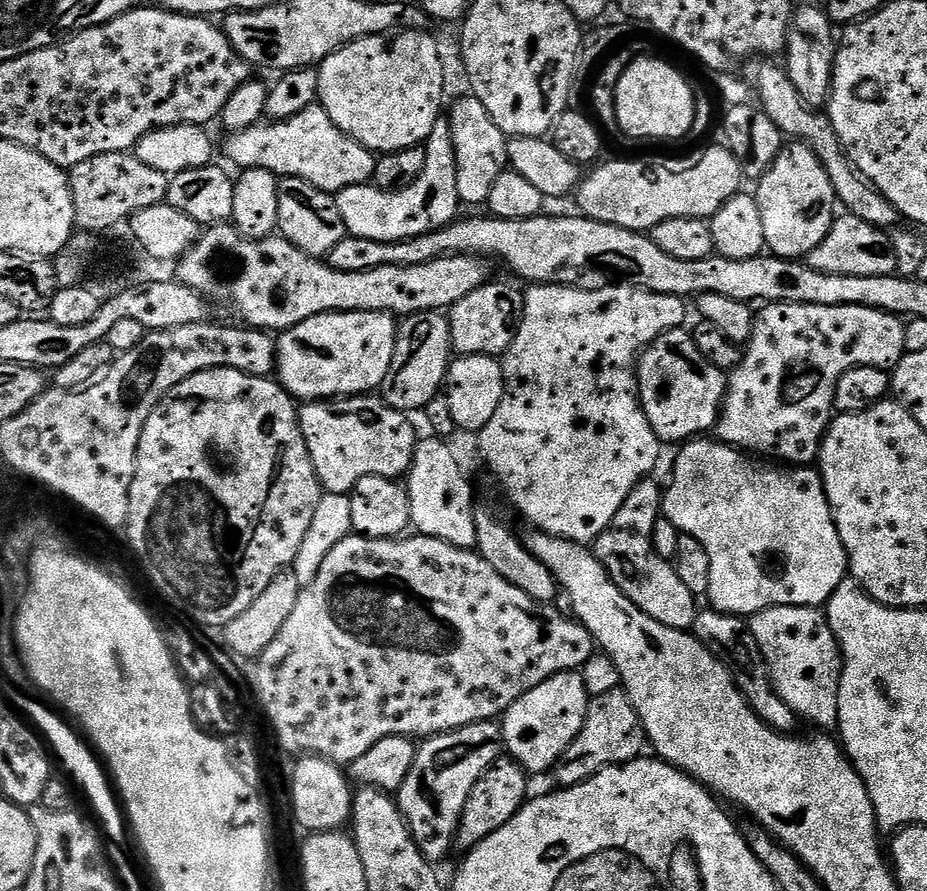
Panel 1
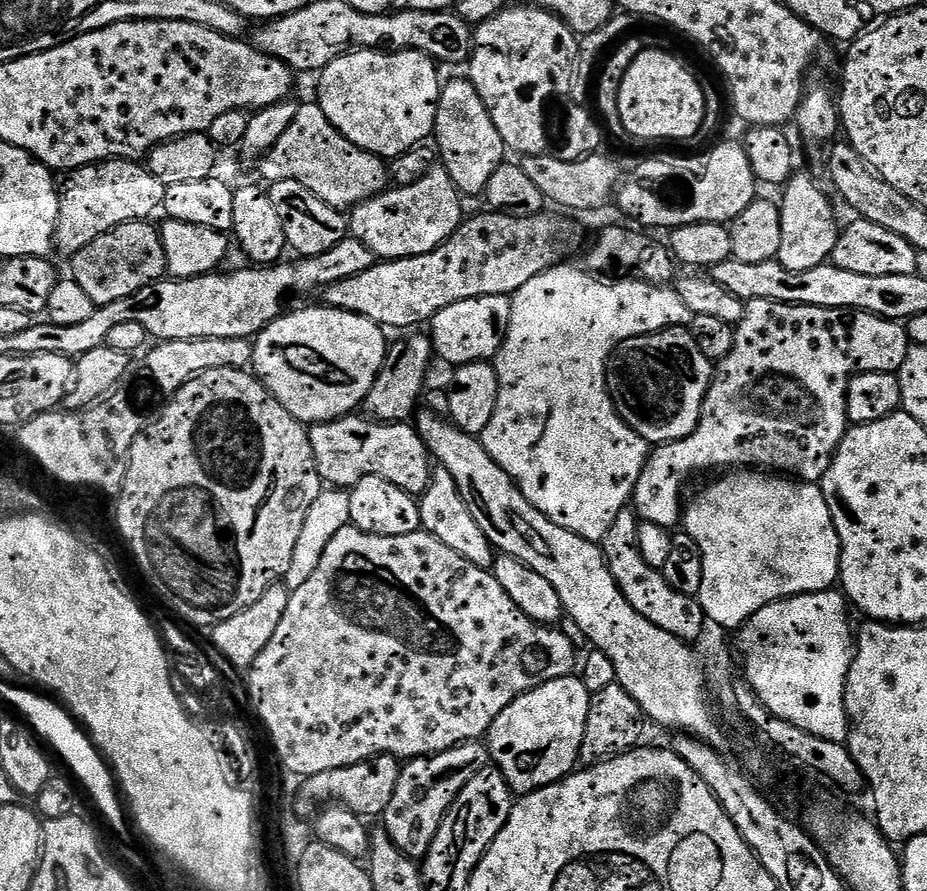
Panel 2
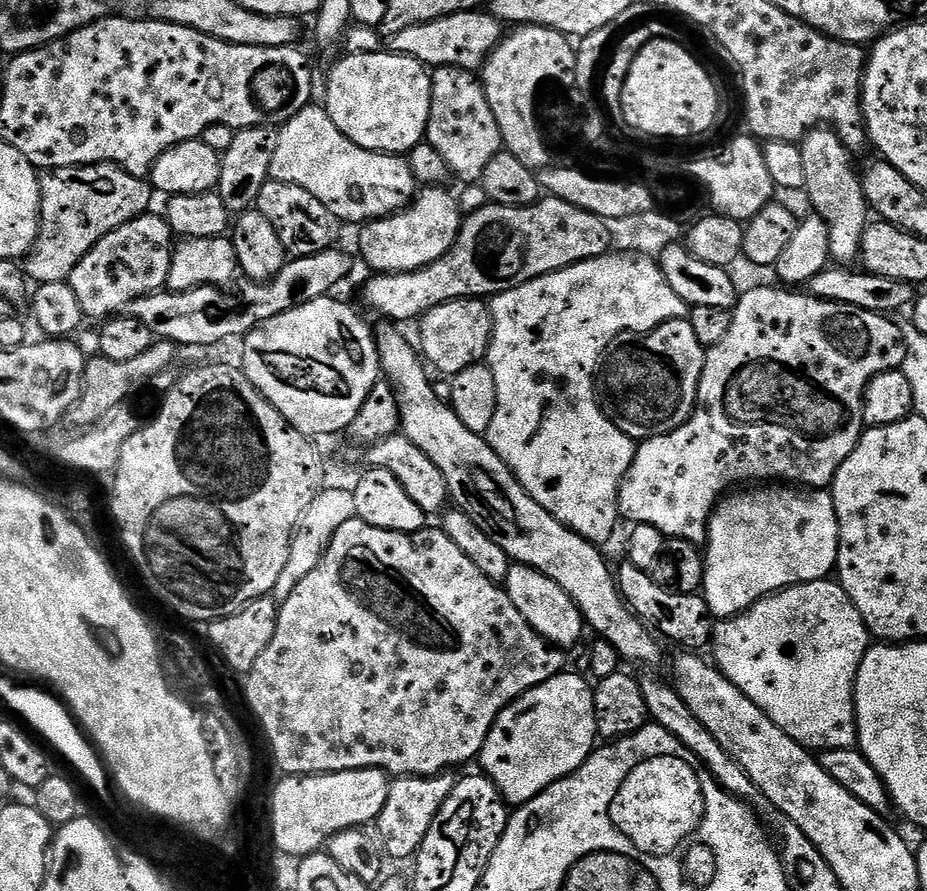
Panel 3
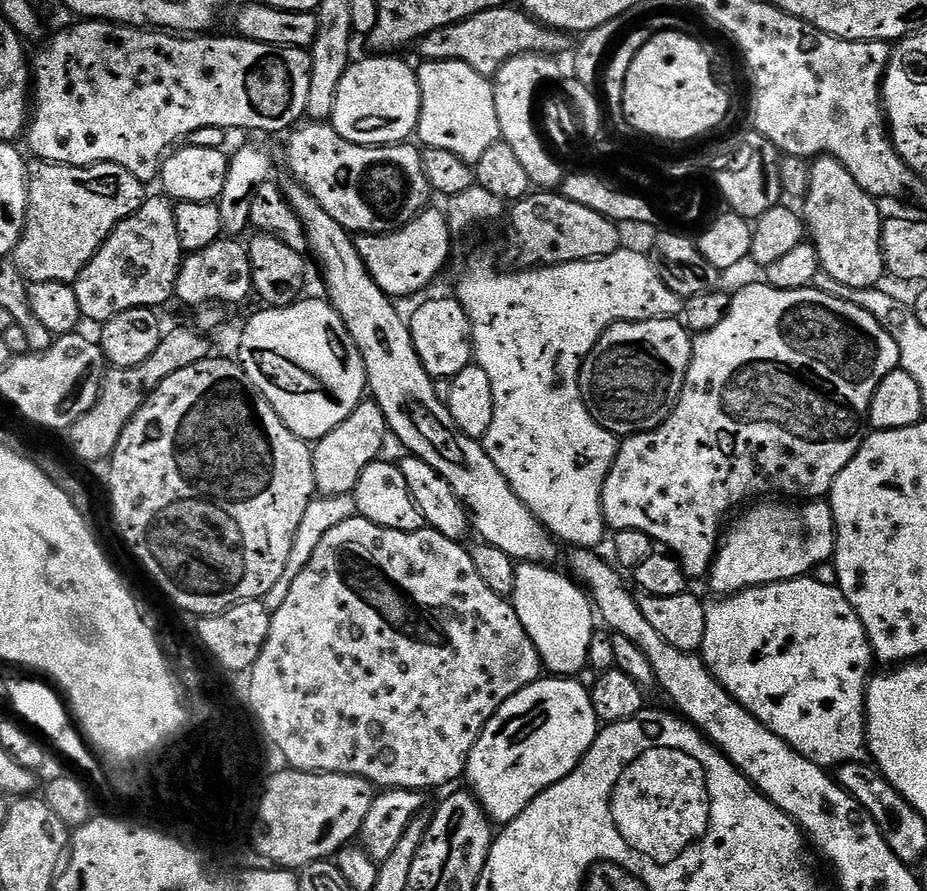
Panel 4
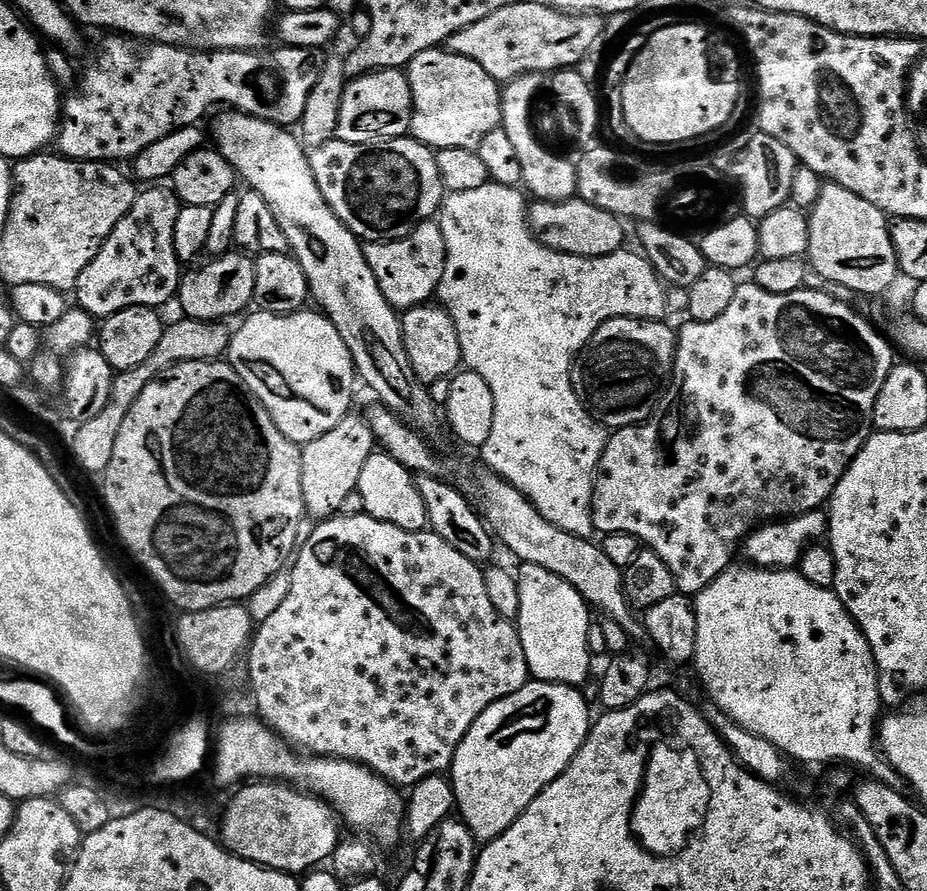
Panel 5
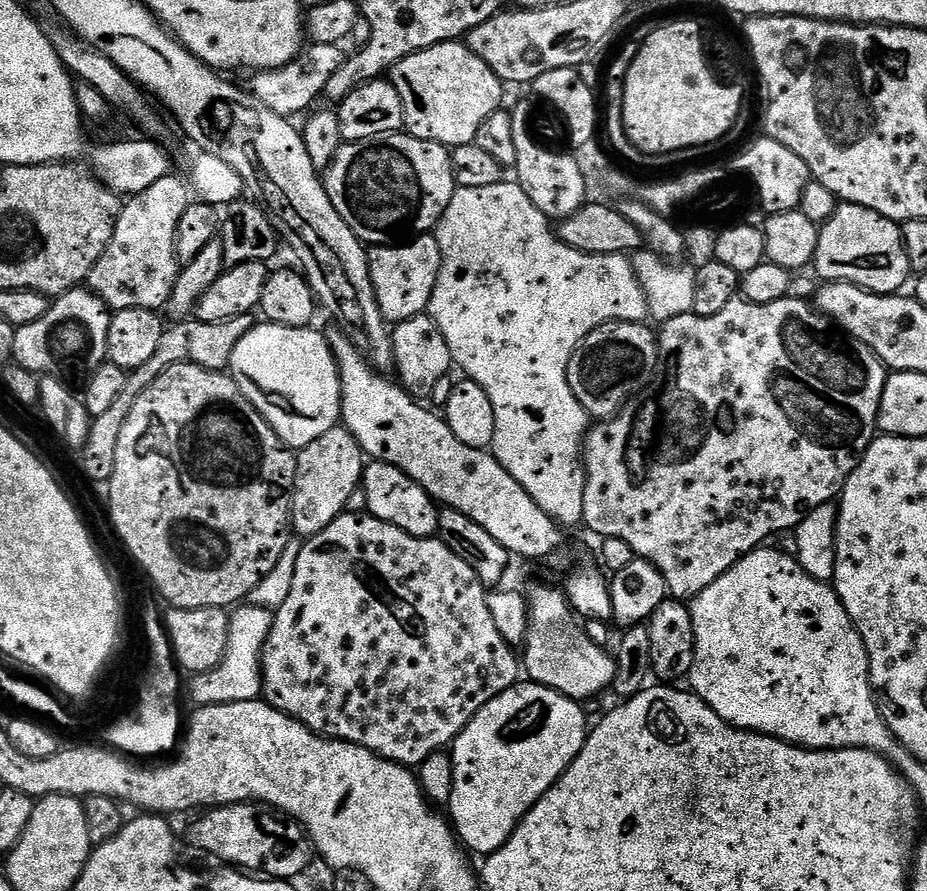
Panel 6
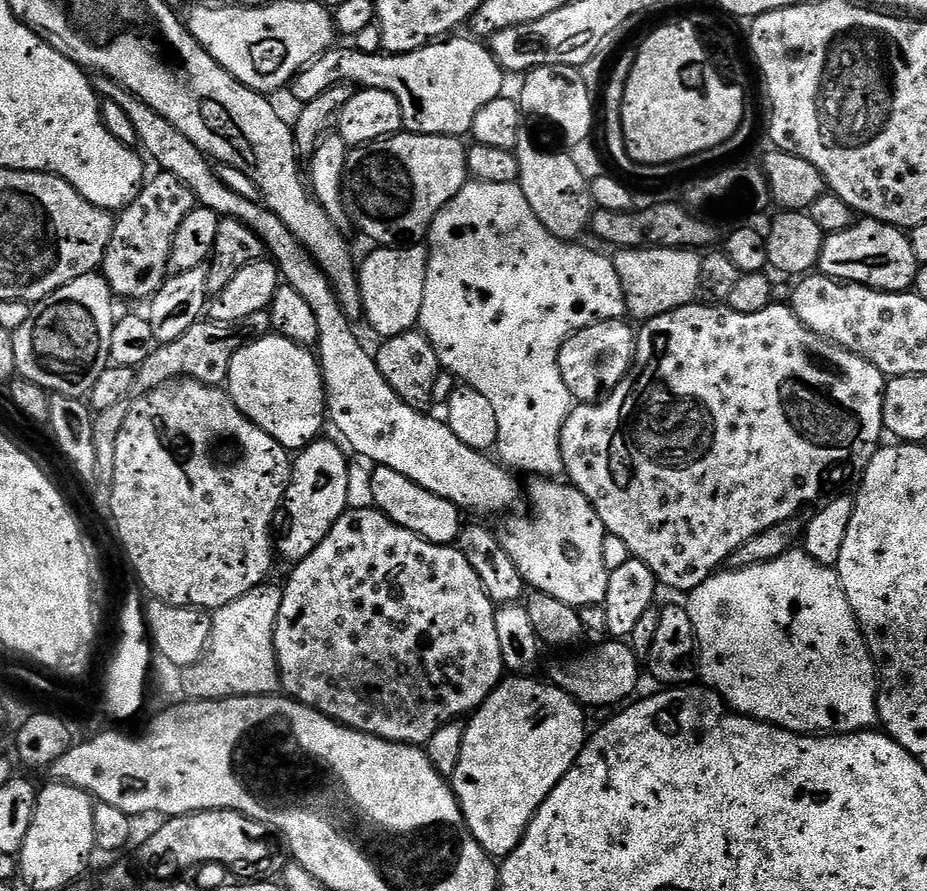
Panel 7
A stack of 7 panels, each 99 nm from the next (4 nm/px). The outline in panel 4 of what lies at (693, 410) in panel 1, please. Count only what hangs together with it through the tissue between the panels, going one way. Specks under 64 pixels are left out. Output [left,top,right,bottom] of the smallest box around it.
[580,318,693,438]

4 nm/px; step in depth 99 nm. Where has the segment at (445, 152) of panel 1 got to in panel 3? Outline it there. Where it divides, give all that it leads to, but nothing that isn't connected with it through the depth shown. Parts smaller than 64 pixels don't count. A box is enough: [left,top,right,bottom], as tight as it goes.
[359,186,462,274]

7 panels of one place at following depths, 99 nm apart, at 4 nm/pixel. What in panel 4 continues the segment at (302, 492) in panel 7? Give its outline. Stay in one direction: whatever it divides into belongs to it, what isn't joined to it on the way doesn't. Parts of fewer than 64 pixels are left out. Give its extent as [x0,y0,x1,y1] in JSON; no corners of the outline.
[312,398,389,496]

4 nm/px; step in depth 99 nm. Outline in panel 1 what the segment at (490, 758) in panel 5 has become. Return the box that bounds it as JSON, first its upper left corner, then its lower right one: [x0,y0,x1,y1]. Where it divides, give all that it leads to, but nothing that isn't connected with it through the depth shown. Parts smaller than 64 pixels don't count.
[502,670,589,774]

